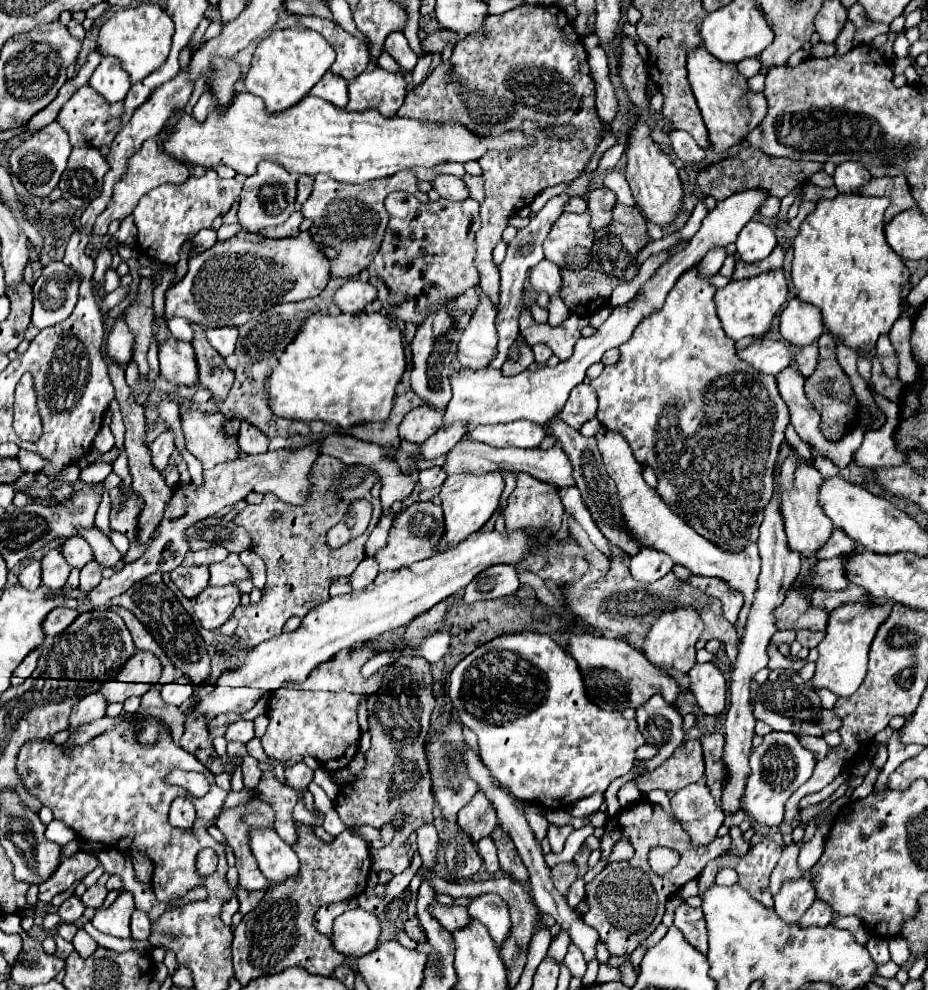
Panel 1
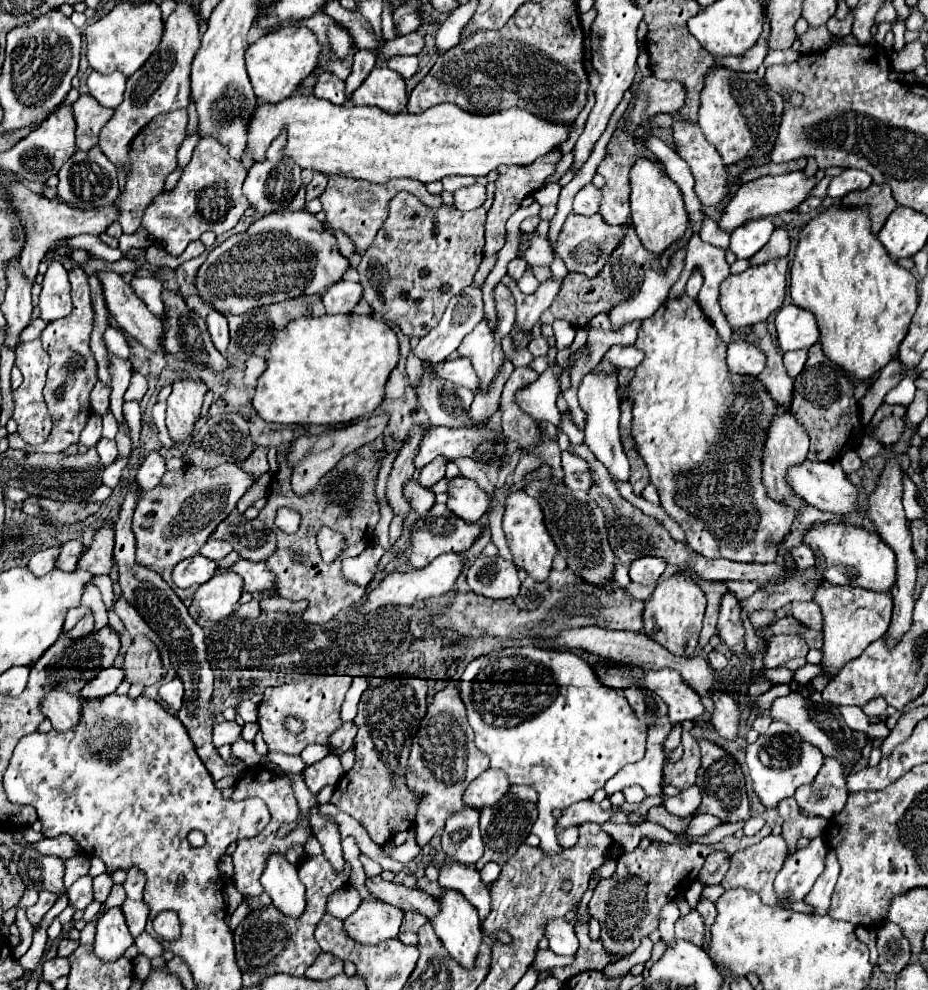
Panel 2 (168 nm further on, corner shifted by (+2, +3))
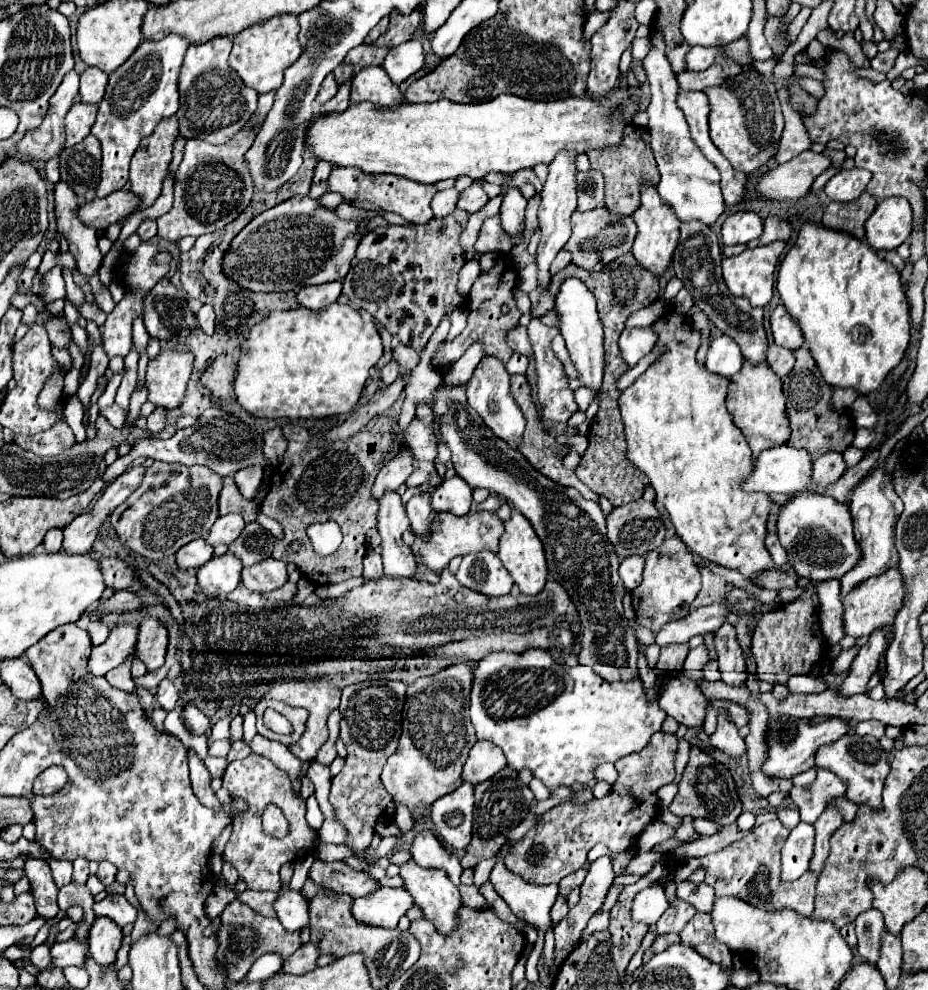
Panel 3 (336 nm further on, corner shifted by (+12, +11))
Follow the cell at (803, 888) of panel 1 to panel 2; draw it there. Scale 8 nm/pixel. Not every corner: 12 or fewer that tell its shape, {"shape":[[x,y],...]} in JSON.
{"shape":[[816,836],[790,854],[776,894],[804,900],[824,870],[828,846]]}

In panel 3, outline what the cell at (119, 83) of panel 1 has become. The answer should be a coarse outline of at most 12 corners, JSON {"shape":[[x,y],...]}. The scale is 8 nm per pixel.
{"shape":[[88,66],[80,74],[80,100],[98,104],[108,74]]}

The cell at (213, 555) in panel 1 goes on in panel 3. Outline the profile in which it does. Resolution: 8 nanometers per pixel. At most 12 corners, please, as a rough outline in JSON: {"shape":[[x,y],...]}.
{"shape":[[240,514],[220,516],[206,542],[216,548],[230,544],[244,520]]}

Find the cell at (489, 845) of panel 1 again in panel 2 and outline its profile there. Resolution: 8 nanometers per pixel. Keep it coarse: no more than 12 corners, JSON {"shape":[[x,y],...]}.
{"shape":[[488,862],[480,870],[482,882],[492,884],[498,874],[500,866],[496,862]]}

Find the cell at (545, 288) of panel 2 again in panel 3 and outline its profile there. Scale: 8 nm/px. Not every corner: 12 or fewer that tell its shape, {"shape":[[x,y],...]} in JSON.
{"shape":[[560,250],[550,266],[550,274],[558,274],[570,264],[566,250]]}

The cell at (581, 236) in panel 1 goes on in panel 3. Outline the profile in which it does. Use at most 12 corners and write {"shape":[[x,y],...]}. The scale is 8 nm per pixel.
{"shape":[[606,208],[572,214],[564,250],[584,270],[630,252],[636,224]]}

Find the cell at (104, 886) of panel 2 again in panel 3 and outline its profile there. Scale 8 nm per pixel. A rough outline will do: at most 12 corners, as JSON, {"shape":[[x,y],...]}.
{"shape":[[110,862],[98,864],[96,878],[104,886],[114,882],[118,868]]}

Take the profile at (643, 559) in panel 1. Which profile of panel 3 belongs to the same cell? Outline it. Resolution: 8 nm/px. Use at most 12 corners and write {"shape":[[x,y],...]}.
{"shape":[[628,556],[620,562],[620,580],[634,590],[644,570],[642,556]]}

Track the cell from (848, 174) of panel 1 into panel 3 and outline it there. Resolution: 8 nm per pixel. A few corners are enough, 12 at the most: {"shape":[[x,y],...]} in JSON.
{"shape":[[840,170],[824,186],[836,202],[850,202],[870,182],[868,170]]}

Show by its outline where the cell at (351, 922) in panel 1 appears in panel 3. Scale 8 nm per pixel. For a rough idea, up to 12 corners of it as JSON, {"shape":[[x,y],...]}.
{"shape":[[404,888],[356,898],[352,916],[380,928],[396,928],[414,906]]}

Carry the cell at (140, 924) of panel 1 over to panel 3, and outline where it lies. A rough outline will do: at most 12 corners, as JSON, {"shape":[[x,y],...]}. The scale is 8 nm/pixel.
{"shape":[[122,894],[94,904],[94,914],[118,926],[132,924],[138,912]]}

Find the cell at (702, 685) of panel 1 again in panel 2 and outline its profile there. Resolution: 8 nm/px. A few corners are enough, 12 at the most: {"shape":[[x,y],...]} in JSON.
{"shape":[[714,690],[712,726],[724,740],[734,742],[740,728],[740,706]]}

